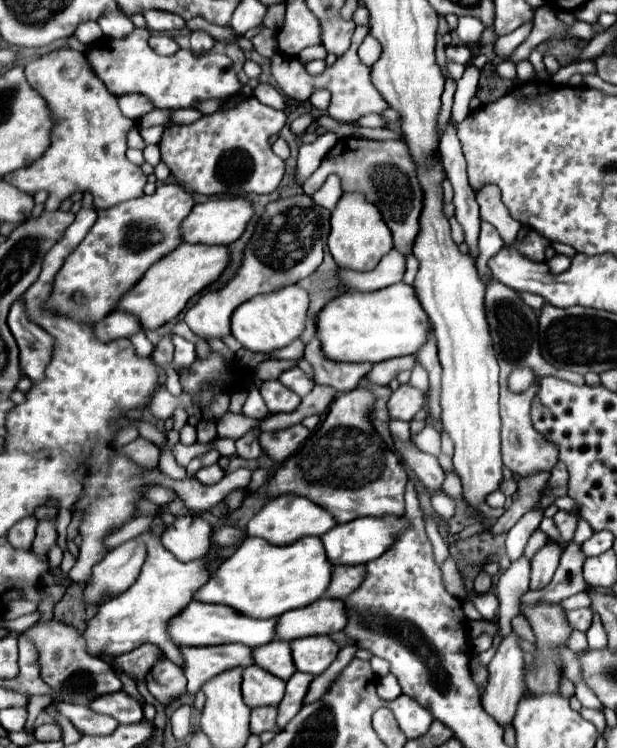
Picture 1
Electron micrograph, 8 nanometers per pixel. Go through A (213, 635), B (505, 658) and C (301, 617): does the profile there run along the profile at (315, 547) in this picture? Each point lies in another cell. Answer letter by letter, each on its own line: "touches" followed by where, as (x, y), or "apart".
A: touches (234, 609)
B: apart
C: touches (300, 606)

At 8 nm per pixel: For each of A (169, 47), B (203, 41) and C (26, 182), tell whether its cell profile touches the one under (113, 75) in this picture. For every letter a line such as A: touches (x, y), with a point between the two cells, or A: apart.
A: touches (160, 54)
B: touches (198, 54)
C: touches (97, 77)

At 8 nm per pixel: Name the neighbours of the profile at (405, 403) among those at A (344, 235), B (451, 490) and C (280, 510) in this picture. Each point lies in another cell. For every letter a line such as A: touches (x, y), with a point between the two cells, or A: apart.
A: apart
B: apart
C: apart

